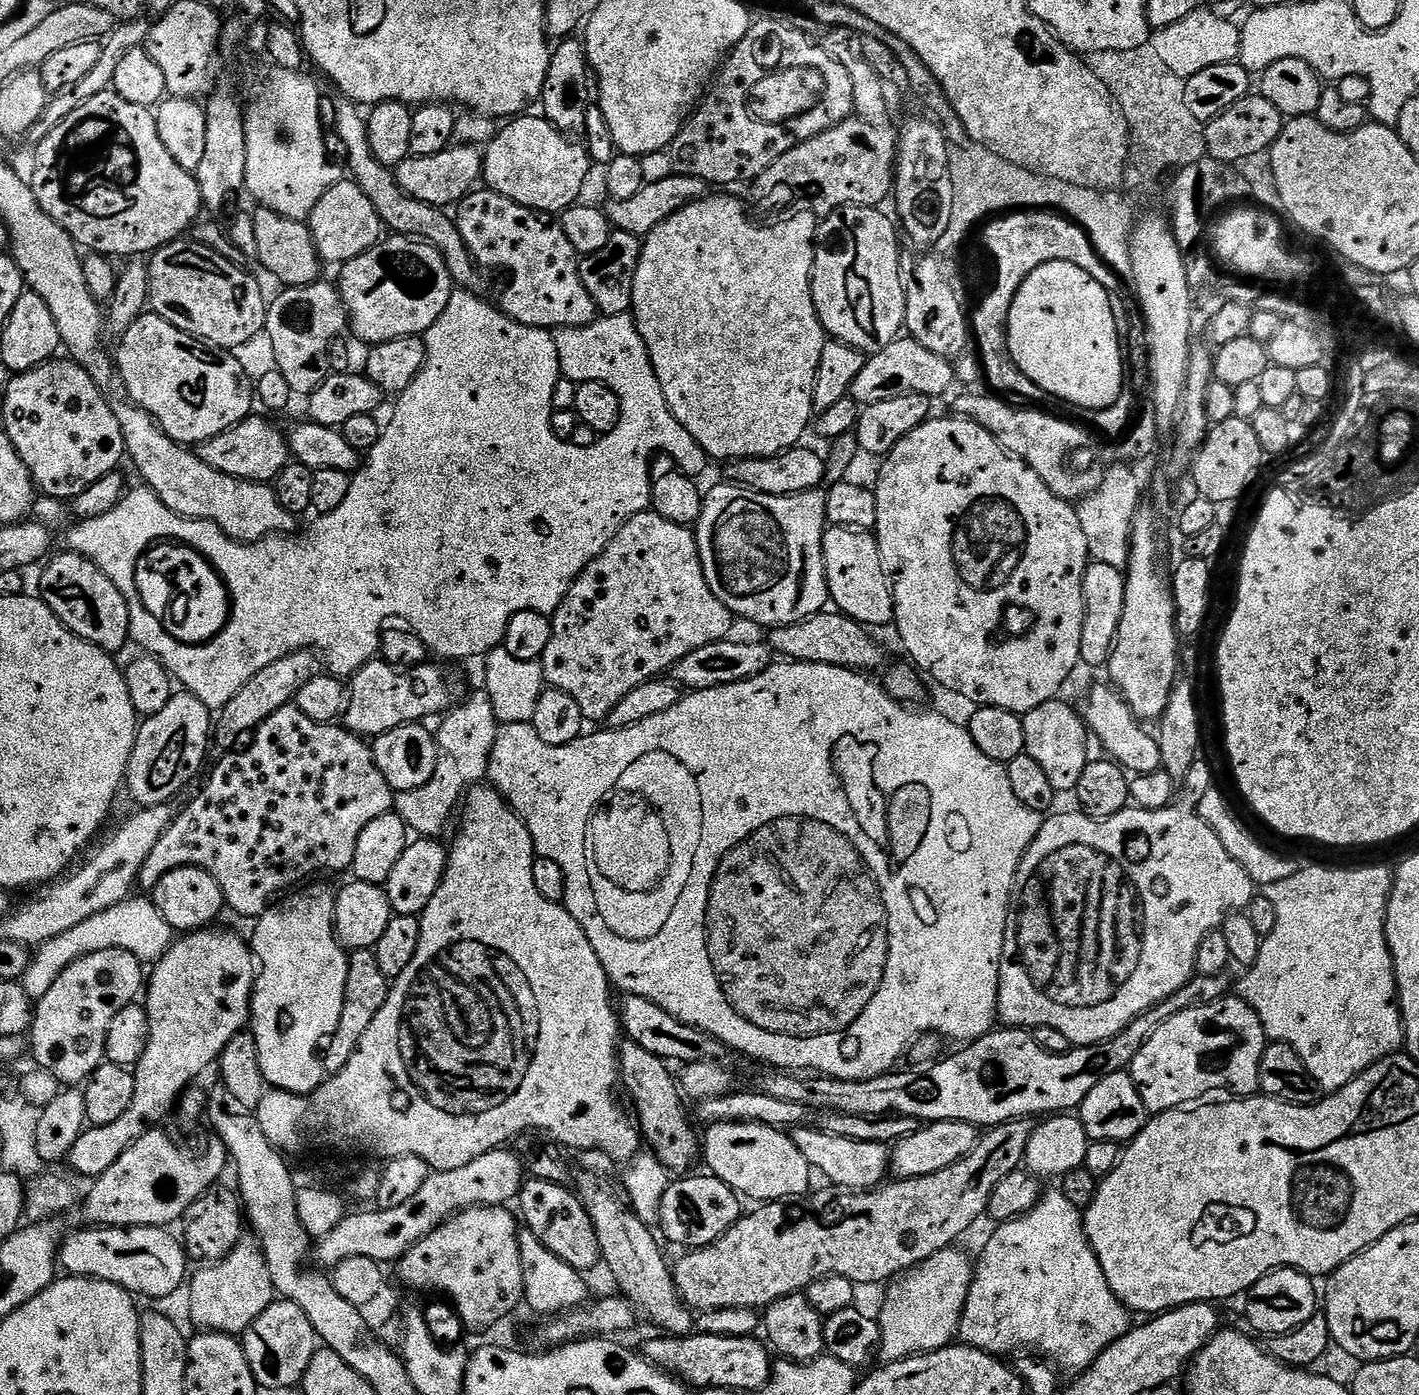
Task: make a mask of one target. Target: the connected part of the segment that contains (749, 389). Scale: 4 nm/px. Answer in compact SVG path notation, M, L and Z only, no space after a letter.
M705 194L699 200L691 200L684 208L667 216L653 232L643 237L638 270L634 274L630 315L636 321L638 334L642 334L642 342L646 342L654 374L658 374L658 382L662 382L662 394L666 394L666 402L674 418L678 418L680 425L700 443L704 453L716 460L735 462L777 456L787 448L797 447L803 441L800 439L803 438L804 431L807 428L809 431L813 423L812 395L818 362L822 362L822 346L826 333L812 297L812 267L816 257L818 217L811 210L800 211L804 212L794 213L785 224L776 224L773 228L755 228L748 221L744 204L738 197Z

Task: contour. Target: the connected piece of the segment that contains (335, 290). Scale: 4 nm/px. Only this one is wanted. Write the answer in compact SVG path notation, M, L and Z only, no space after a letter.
M324 283L285 287L273 300L271 297L264 317L264 332L272 347L271 363L284 375L293 394L301 398L311 396L330 375L332 345L341 339L340 331L349 327L348 311L344 309L339 287Z

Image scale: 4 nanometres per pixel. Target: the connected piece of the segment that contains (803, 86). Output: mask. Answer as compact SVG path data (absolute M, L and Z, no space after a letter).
M778 62L776 66L772 66L772 72L768 76L758 78L750 86L750 96L744 106L748 120L752 118L756 124L768 126L768 128L772 128L772 126L788 128L794 120L798 120L798 118L814 112L818 106L822 106L832 84L826 78L826 74L822 72L820 64L812 64L810 68L806 68L806 66L808 64L790 66L790 64Z

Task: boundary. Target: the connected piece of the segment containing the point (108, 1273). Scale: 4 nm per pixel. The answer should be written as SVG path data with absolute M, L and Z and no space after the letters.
M84 1226L81 1232L63 1237L58 1253L58 1264L67 1275L88 1276L91 1280L105 1280L122 1286L132 1293L133 1297L149 1296L160 1300L163 1296L172 1296L183 1289L186 1277L190 1272L190 1261L184 1245L179 1239L171 1236L167 1227L162 1228L106 1228L103 1226Z

